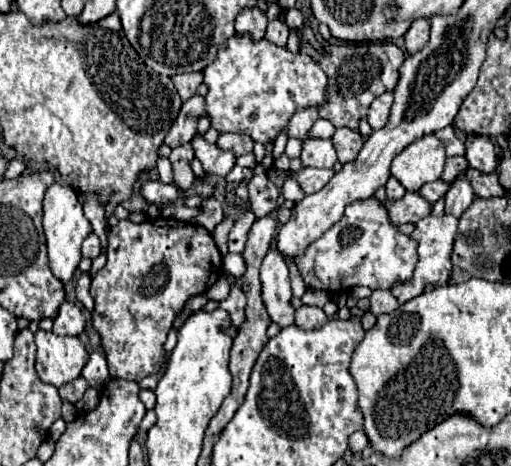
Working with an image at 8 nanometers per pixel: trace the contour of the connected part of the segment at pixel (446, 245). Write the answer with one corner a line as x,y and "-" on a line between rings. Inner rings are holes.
429,214
429,216
421,218
419,222
415,222
415,230
411,232
411,238
417,242
419,260
417,260
413,278
403,282
403,284
395,284
391,288
391,294
397,298
399,304
405,304
407,300
419,296
421,288
425,288
425,286
447,286
447,284
451,284
451,270
453,270
451,250
453,250
455,234
457,234
457,218
453,214
443,214
443,216

